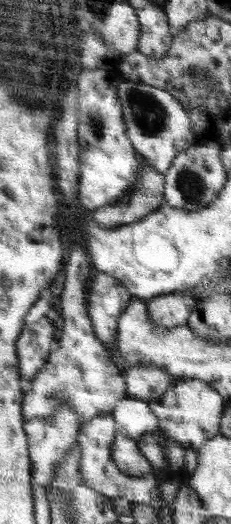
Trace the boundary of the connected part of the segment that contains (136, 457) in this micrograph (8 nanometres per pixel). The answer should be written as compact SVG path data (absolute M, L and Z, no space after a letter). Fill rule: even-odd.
M118 434L114 439L113 458L119 471L128 476L145 477L153 471L150 461L142 454L138 443L126 435Z

